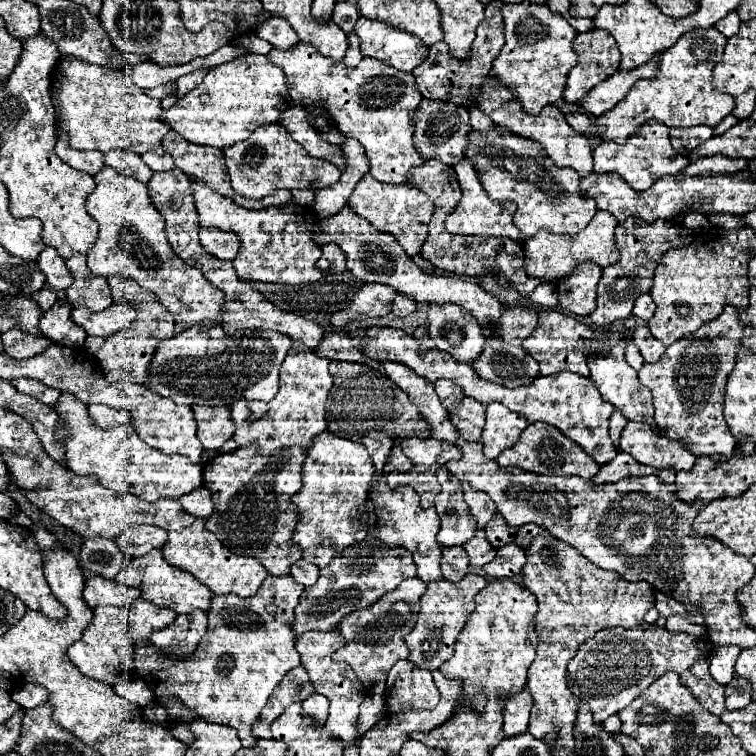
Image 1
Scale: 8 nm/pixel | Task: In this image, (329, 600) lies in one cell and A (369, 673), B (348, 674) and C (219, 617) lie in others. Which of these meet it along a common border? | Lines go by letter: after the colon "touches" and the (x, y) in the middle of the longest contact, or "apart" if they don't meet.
A: touches (374, 601)
B: touches (315, 630)
C: touches (294, 613)

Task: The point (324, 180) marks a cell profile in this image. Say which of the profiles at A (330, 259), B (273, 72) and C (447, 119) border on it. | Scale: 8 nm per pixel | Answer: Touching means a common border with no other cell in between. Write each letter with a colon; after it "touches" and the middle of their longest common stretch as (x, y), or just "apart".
A: apart
B: touches (251, 134)
C: apart

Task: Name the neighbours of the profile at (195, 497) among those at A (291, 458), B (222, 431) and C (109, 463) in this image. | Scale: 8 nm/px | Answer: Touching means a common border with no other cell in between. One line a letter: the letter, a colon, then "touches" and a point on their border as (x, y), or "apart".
A: touches (211, 499)
B: apart
C: touches (191, 491)

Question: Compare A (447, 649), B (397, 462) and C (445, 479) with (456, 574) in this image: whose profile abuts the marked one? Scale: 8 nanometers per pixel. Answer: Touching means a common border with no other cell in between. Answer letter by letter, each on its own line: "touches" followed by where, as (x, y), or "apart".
A: touches (456, 581)
B: touches (440, 563)
C: touches (452, 545)

